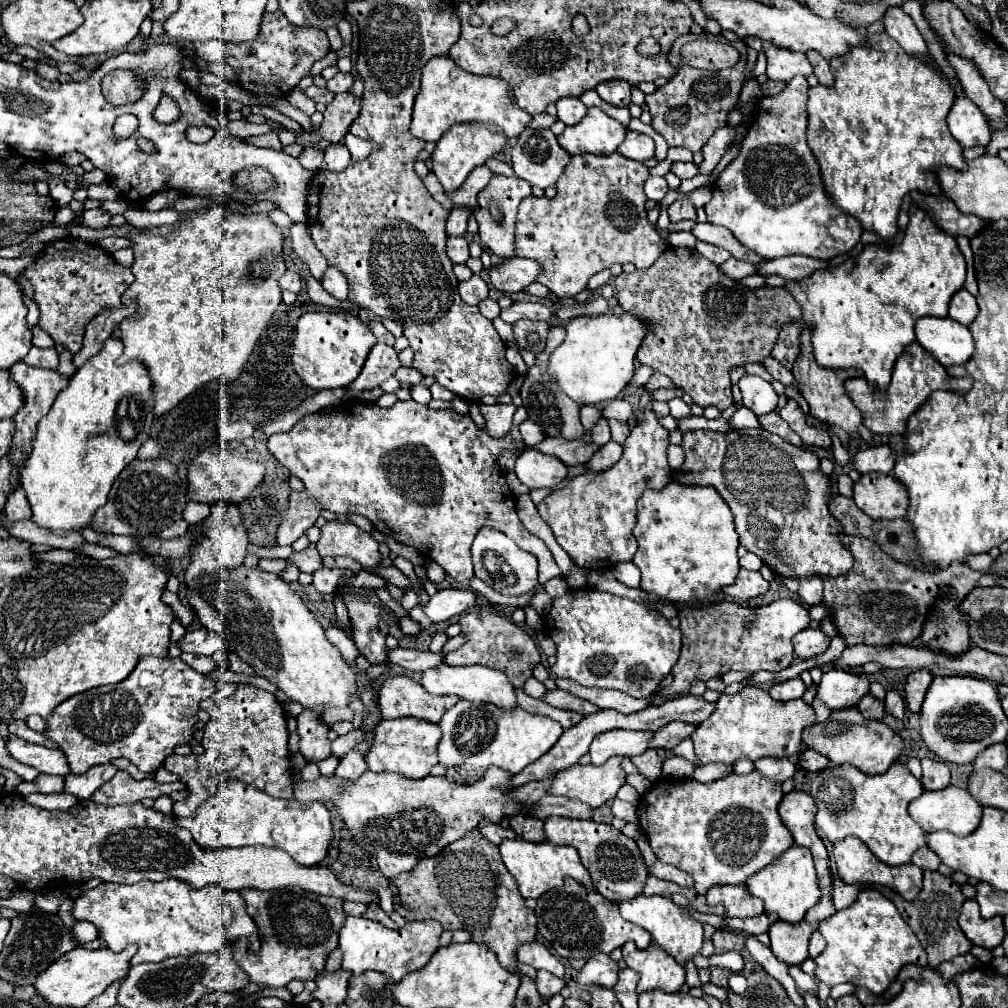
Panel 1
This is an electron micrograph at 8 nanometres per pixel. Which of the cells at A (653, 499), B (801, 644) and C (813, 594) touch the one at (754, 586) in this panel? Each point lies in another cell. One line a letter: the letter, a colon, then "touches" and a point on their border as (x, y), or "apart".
A: touches (729, 583)
B: apart
C: apart

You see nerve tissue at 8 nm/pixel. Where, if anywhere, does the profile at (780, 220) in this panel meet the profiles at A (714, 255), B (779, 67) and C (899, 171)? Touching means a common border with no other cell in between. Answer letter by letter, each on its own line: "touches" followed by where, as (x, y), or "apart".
A: apart
B: touches (796, 75)
C: touches (819, 168)

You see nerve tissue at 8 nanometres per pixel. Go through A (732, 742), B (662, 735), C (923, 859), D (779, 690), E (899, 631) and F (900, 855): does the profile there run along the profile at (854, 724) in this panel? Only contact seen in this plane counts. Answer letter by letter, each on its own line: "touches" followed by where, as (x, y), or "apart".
A: touches (802, 731)
B: apart
C: apart
D: apart
E: apart
F: touches (862, 771)

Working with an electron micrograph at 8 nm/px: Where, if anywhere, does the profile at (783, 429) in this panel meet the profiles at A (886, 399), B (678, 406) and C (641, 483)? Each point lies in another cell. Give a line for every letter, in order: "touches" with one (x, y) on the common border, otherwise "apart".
A: apart
B: apart
C: apart

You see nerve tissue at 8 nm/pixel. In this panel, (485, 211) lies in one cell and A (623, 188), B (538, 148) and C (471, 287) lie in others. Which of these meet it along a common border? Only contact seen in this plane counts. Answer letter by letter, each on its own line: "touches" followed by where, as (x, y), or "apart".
A: touches (515, 223)
B: touches (524, 180)
C: apart

